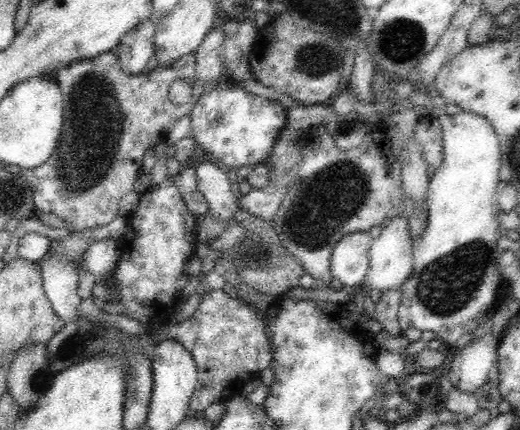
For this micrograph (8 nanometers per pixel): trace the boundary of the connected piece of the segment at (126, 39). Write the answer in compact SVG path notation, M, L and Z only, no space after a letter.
M148 18L126 31L120 43L112 50L119 59L120 68L133 77L142 73L148 59L154 55L155 24Z

